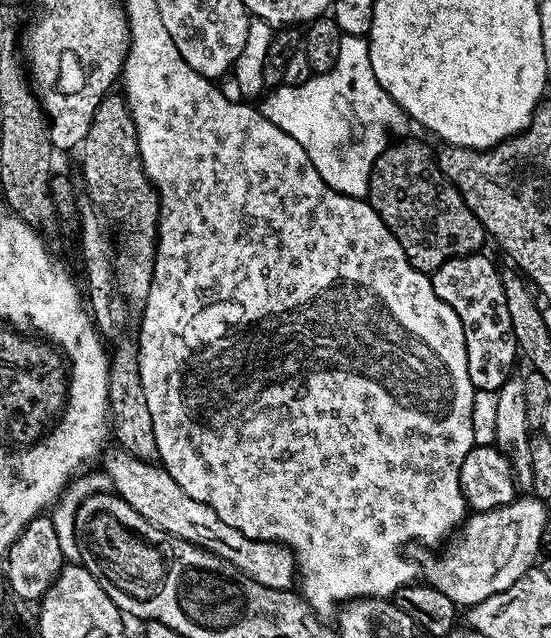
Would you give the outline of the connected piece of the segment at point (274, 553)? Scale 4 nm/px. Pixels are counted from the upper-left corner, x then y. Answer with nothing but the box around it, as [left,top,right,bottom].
[106,451,298,589]

